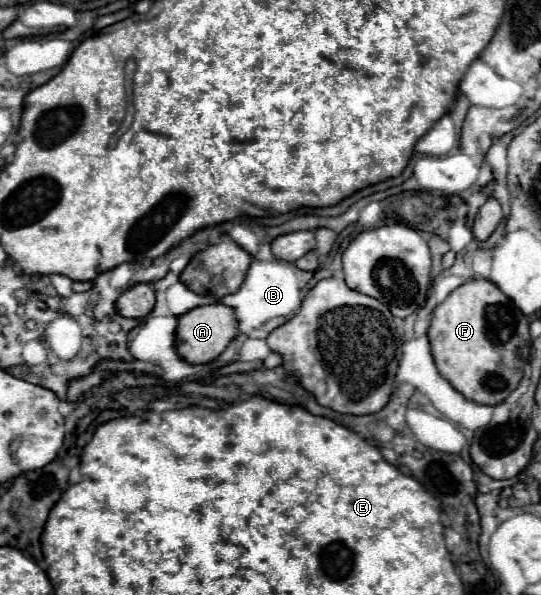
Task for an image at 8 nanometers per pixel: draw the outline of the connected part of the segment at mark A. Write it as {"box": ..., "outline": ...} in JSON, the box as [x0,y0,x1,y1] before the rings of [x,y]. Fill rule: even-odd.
{"box":[176,304,238,364],"outline":[[[226,304],[198,306],[186,312],[184,316],[180,316],[178,330],[176,330],[176,348],[178,348],[178,354],[192,364],[212,362],[226,350],[226,346],[236,336],[236,332],[238,332],[238,320],[234,316],[234,308]]]}

